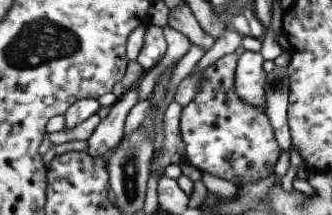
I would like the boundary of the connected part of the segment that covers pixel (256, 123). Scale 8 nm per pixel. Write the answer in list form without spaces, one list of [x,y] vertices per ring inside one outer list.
[[[234,52],[231,54],[226,54],[225,56],[219,58],[219,60],[213,62],[213,64],[207,66],[207,68],[204,68],[204,73],[198,82],[198,93],[196,94],[196,97],[193,97],[193,100],[182,108],[182,113],[180,116],[180,134],[182,135],[182,141],[185,145],[186,162],[188,162],[191,166],[197,167],[202,173],[208,172],[208,174],[212,174],[215,177],[235,183],[240,187],[243,184],[247,184],[249,182],[253,183],[259,179],[269,177],[269,175],[274,172],[275,163],[277,160],[279,160],[279,155],[282,153],[282,148],[279,146],[279,143],[275,138],[275,133],[269,117],[259,107],[243,102],[240,99],[240,96],[235,92],[234,73],[236,72],[238,56],[239,55]]]

